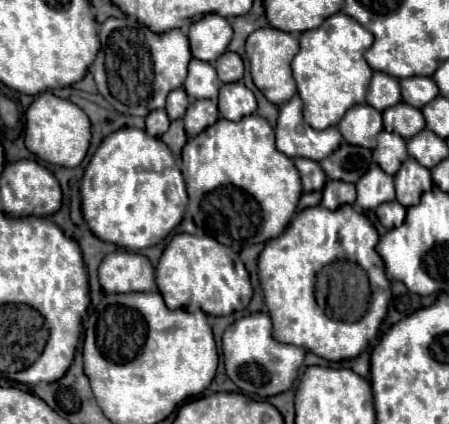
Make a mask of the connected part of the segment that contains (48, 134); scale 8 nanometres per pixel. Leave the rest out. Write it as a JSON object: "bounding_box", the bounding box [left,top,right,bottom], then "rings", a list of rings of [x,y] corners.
{"bounding_box":[25,92,91,168],"rings":[[[51,92],[39,94],[25,112],[25,146],[37,158],[49,164],[75,168],[87,154],[91,142],[91,124],[87,114],[69,100],[57,98]]]}

